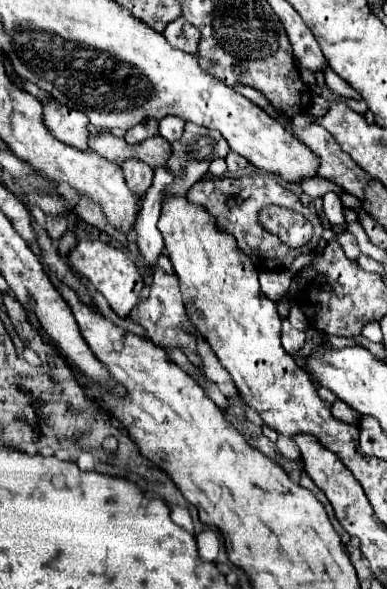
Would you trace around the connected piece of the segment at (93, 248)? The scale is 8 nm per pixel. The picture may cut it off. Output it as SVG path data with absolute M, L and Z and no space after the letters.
M78 241L78 245L70 251L68 255L70 265L84 275L110 303L110 307L114 309L114 313L118 317L128 317L130 311L136 307L138 299L140 299L140 291L144 287L142 275L136 269L136 265L132 263L132 259L128 259L120 249L104 243L104 241Z

